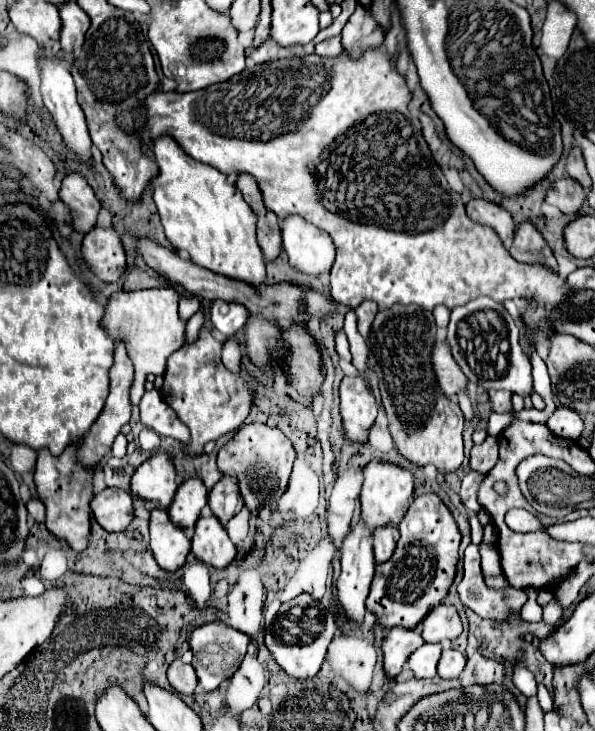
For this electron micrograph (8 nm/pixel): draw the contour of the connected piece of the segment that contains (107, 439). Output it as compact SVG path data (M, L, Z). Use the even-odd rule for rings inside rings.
M117 343L115 347L115 363L109 371L109 379L111 379L111 385L109 385L109 397L105 401L105 407L101 411L101 415L97 417L97 421L91 425L89 433L85 435L83 443L79 445L75 457L81 465L85 465L85 469L91 469L95 471L99 465L101 465L101 459L111 451L111 445L115 441L115 437L119 435L121 427L129 421L131 417L131 403L129 403L129 389L131 389L131 381L133 381L133 363L131 359L127 357L127 351L125 351L125 345L123 343Z

